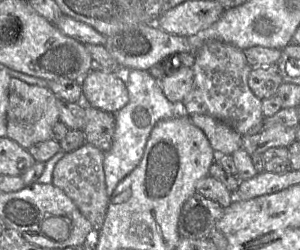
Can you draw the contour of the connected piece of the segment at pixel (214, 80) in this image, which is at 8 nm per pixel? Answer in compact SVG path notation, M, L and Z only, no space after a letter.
M209 40L196 52L192 70L194 72L192 88L180 105L183 113L212 116L228 124L240 135L261 122L264 117L262 100L248 85L252 67L247 62L243 50L218 40Z

